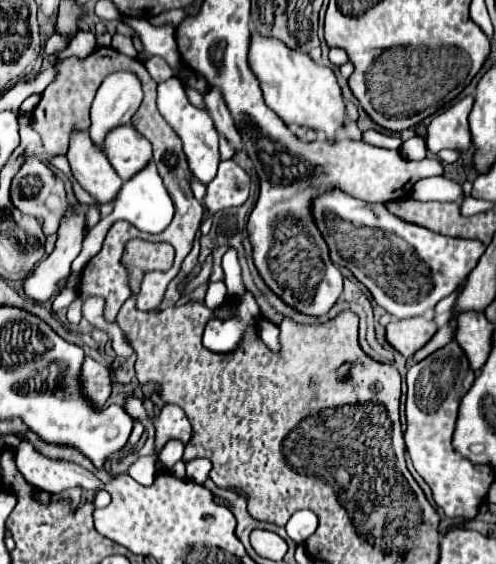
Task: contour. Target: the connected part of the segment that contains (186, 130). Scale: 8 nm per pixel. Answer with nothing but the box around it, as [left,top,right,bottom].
[158,78,220,184]

